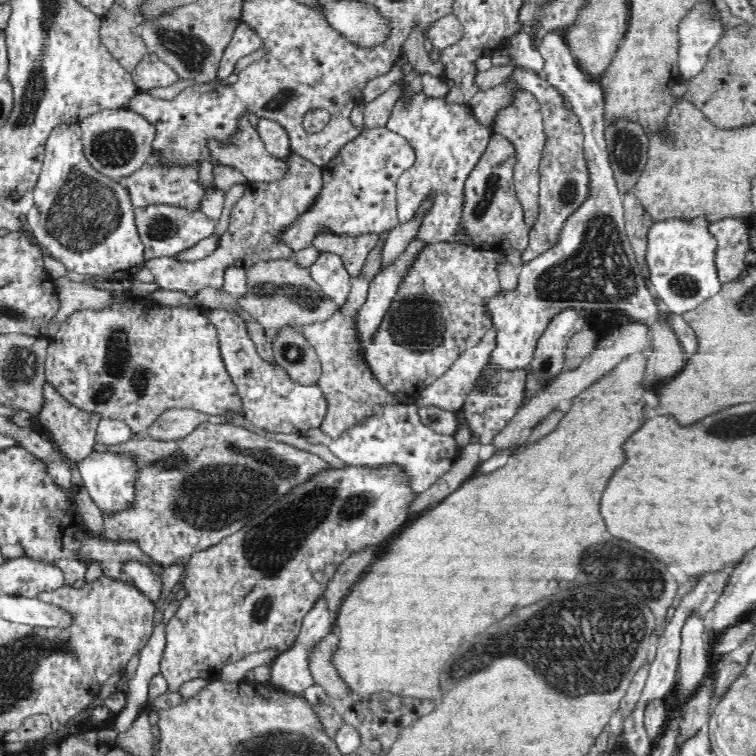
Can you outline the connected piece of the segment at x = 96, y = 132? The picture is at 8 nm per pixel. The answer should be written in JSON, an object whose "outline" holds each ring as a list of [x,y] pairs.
{"outline":[[[114,108],[114,110],[100,110],[96,114],[86,116],[78,124],[82,129],[82,146],[85,158],[91,166],[102,175],[111,180],[118,180],[120,176],[132,175],[138,168],[148,161],[148,155],[152,150],[152,143],[156,134],[156,128],[152,126],[141,114],[136,114],[126,108]]]}

